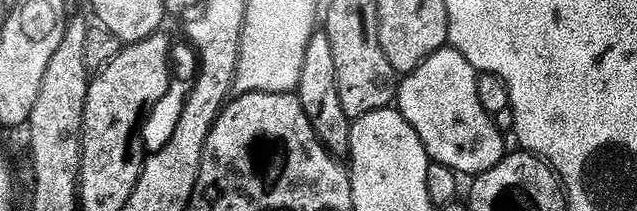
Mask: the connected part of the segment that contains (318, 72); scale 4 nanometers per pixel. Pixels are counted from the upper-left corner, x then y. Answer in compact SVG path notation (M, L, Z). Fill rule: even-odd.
M315 31L308 44L304 56L304 70L300 74L300 82L296 89L298 101L304 106L304 114L308 114L308 122L312 122L312 130L318 140L330 151L330 155L339 162L349 161L352 146L351 120L344 114L344 106L340 106L340 86L336 82L336 61L332 55L332 42L328 42L325 31Z

